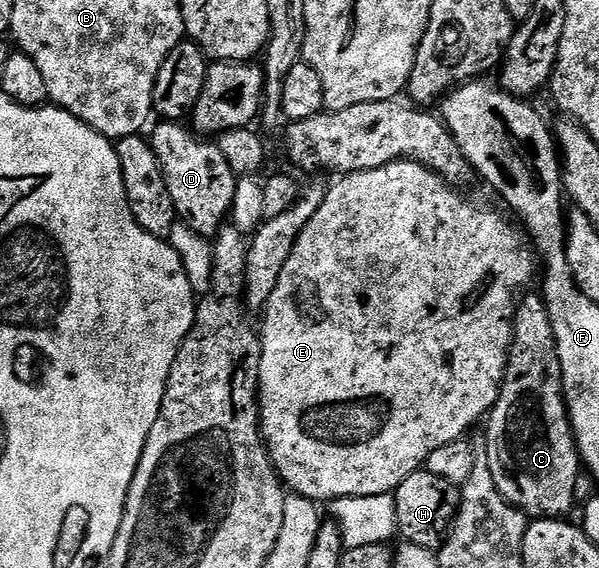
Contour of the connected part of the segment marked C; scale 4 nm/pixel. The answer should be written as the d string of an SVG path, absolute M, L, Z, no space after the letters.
M524 295L515 306L511 352L507 356L507 373L503 375L503 385L499 387L497 402L491 408L485 420L485 425L487 424L487 453L485 453L485 459L489 470L493 474L493 482L497 482L497 490L515 508L526 512L528 517L531 518L563 518L568 515L566 512L575 504L575 487L579 484L579 468L581 472L579 447L575 441L575 431L571 425L571 415L567 409L567 399L563 393L563 371L557 354L557 338L553 334L553 322L549 322L547 304L543 301L542 295L526 296Z

